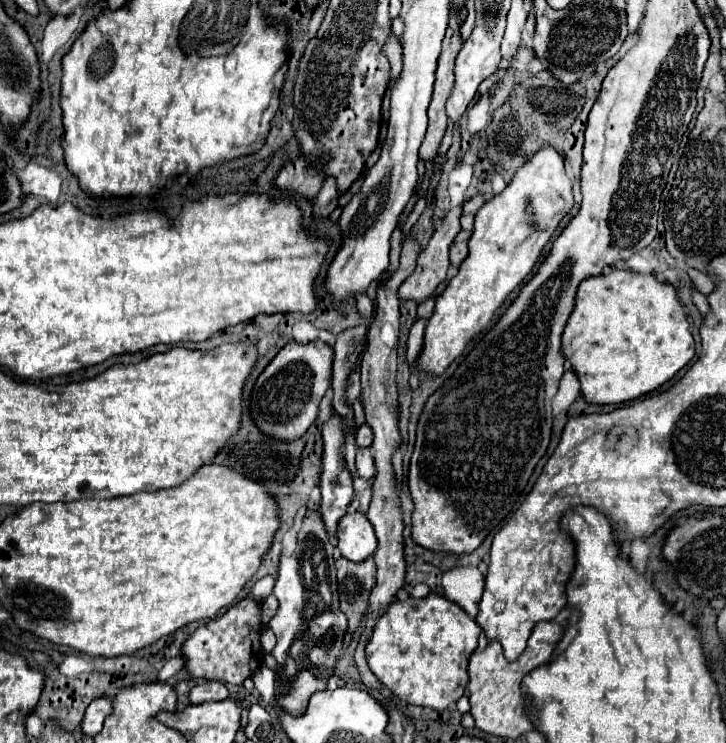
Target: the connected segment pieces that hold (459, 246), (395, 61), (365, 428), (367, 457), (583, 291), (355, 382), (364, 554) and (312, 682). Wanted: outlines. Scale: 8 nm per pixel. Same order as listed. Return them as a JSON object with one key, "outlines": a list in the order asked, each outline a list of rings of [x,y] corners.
{"outlines":[[[[459,231],[455,241],[451,243],[451,265],[457,269],[461,265],[461,261],[467,257],[467,243],[469,243],[471,233],[469,231]]],[[[391,35],[391,39],[385,43],[385,55],[389,57],[391,65],[393,65],[393,77],[391,81],[401,73],[401,67],[403,67],[403,59],[401,59],[401,45],[395,41],[395,37]]],[[[361,425],[361,427],[357,429],[357,433],[355,433],[357,447],[371,447],[371,441],[373,441],[371,435],[373,435],[373,433],[371,433],[369,425]]],[[[357,449],[357,473],[363,479],[375,477],[375,461],[371,449]]],[[[611,269],[609,273],[587,279],[577,289],[577,307],[563,331],[563,355],[581,381],[581,393],[589,403],[615,405],[637,399],[667,383],[695,355],[695,341],[687,315],[671,283],[657,281],[655,275],[641,275],[629,269]]],[[[355,370],[351,374],[347,382],[347,387],[345,391],[347,402],[350,407],[353,406],[357,397],[360,396],[360,393],[361,393],[360,373],[357,372],[357,370]]],[[[359,511],[347,513],[337,525],[337,549],[349,561],[363,561],[377,549],[377,539],[367,517]]],[[[315,509],[305,513],[297,533],[297,549],[293,555],[281,557],[279,577],[273,587],[273,595],[279,599],[279,611],[269,621],[269,629],[277,635],[277,645],[273,649],[273,657],[277,659],[275,691],[279,705],[295,715],[305,711],[315,691],[325,689],[347,631],[345,615],[339,611],[337,597],[333,597],[337,589],[333,549],[335,545],[329,539],[321,511]]]]}

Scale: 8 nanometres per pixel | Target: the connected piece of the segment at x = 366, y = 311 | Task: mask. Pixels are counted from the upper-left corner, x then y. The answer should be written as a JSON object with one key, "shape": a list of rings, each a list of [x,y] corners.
{"shape":[[[363,293],[358,297],[357,309],[364,318],[371,318],[373,316],[375,310],[374,302],[367,296],[367,293]]]}

